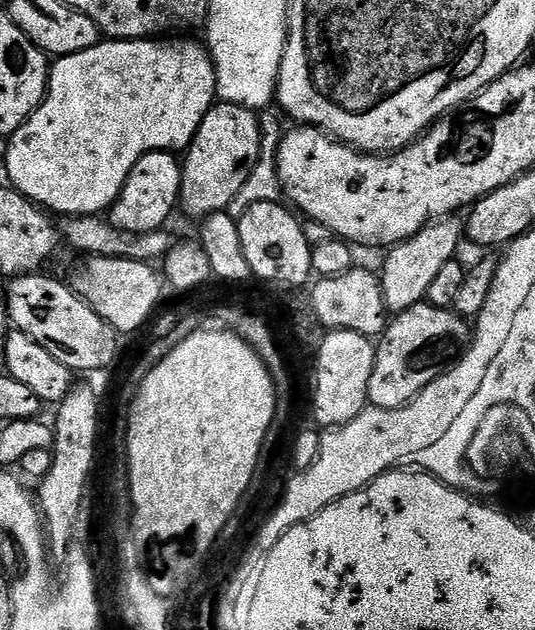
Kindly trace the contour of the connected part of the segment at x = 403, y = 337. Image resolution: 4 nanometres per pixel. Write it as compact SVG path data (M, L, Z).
M424 300L407 308L386 325L379 339L375 368L369 381L369 406L398 410L412 402L423 388L433 386L470 345L470 323L456 310L435 308Z

